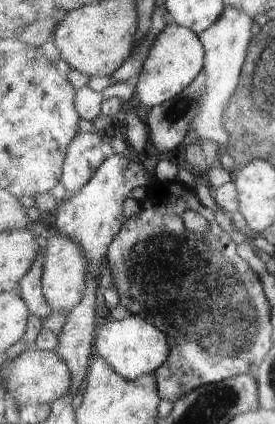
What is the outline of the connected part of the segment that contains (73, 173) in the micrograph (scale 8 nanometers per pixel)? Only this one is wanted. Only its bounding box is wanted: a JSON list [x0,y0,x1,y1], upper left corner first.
[64,132,110,193]

